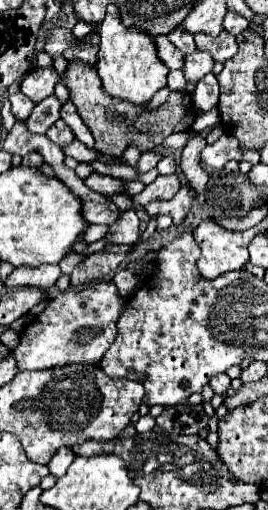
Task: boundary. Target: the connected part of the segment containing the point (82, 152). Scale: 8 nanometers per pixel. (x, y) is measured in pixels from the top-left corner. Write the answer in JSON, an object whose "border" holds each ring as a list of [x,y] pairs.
{"border":[[[74,139],[74,141],[68,143],[68,145],[64,145],[62,151],[64,151],[64,155],[74,157],[76,161],[84,161],[84,163],[96,161],[96,149],[88,149],[88,147],[82,145],[78,139]]]}

